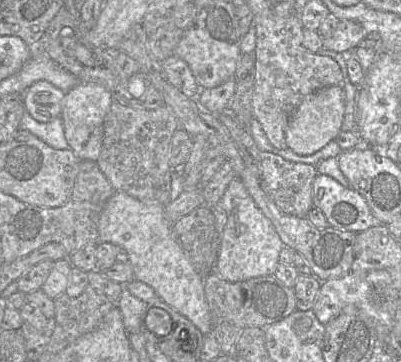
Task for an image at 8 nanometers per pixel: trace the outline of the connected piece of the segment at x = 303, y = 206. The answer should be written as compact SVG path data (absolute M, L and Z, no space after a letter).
M268 151L258 154L258 164L262 173L264 187L278 208L286 214L298 218L307 218L309 212L314 208L312 198L313 183L319 175L316 166L292 162Z

